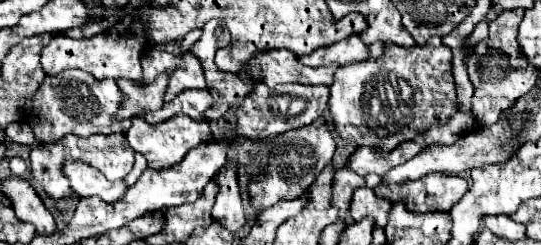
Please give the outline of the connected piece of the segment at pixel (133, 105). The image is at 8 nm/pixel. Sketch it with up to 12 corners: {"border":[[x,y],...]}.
{"border":[[168,75],[148,87],[118,79],[124,95],[116,119],[142,117],[164,105]]}

